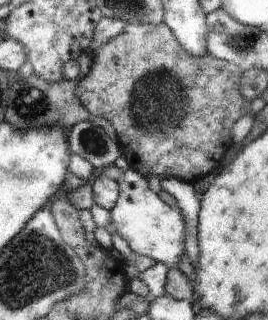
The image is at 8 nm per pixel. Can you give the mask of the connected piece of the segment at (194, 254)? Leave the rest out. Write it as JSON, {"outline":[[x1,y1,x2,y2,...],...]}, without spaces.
{"outline":[[178,178,161,179,161,188,172,195,183,211,186,222,185,250,191,266,199,270,200,250,198,245,198,212,200,203,194,184]]}

